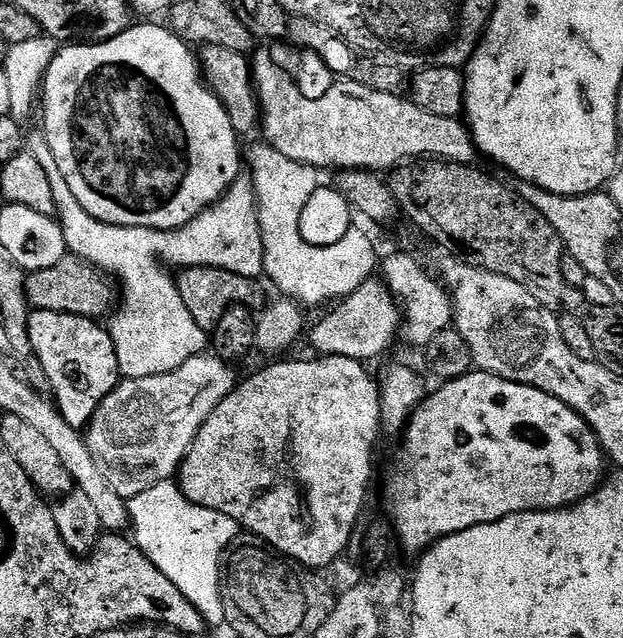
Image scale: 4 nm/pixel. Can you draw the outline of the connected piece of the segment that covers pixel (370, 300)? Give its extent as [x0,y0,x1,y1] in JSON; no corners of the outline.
[308,277,403,361]

